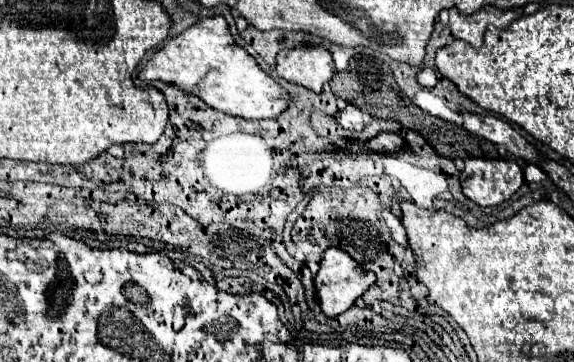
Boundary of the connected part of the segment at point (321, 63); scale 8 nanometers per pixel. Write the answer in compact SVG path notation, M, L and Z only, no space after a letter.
M322 46L280 50L276 56L276 72L280 78L300 84L316 94L336 74L332 54Z

